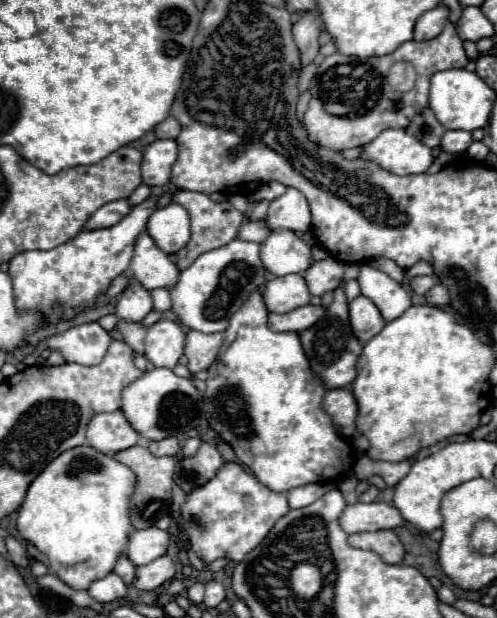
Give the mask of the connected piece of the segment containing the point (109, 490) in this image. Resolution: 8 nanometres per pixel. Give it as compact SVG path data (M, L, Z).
M77 446L75 450L63 452L35 482L29 486L25 502L19 508L17 532L31 544L35 544L51 564L51 570L71 588L87 590L91 582L105 578L119 556L125 552L129 534L133 532L129 512L131 512L131 496L137 484L135 472L111 458L109 454L97 452L91 446Z

